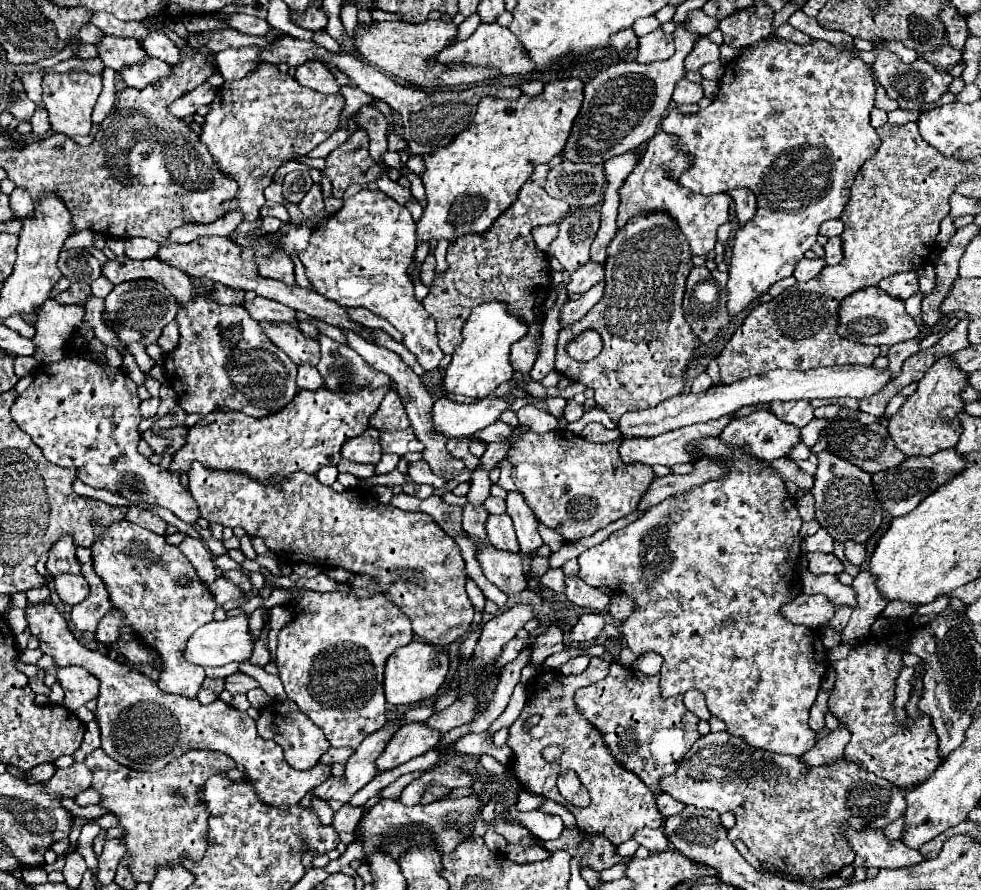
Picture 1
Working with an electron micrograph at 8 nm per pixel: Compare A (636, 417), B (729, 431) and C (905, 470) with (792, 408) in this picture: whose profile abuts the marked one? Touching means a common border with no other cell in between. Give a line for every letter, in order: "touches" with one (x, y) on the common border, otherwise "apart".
A: touches (789, 400)
B: touches (784, 421)
C: apart

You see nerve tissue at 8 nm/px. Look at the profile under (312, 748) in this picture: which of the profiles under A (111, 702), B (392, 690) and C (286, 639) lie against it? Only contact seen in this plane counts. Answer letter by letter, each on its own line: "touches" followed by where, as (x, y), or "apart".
A: touches (282, 751)
B: apart
C: touches (311, 720)

